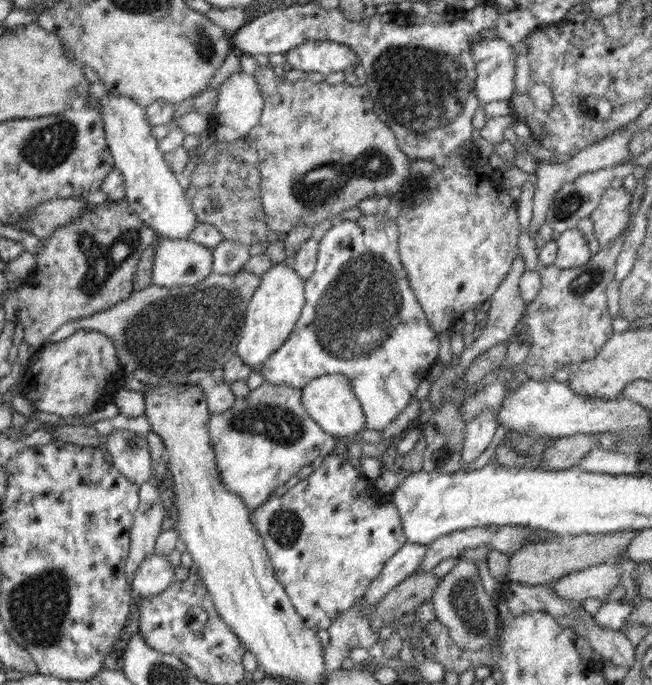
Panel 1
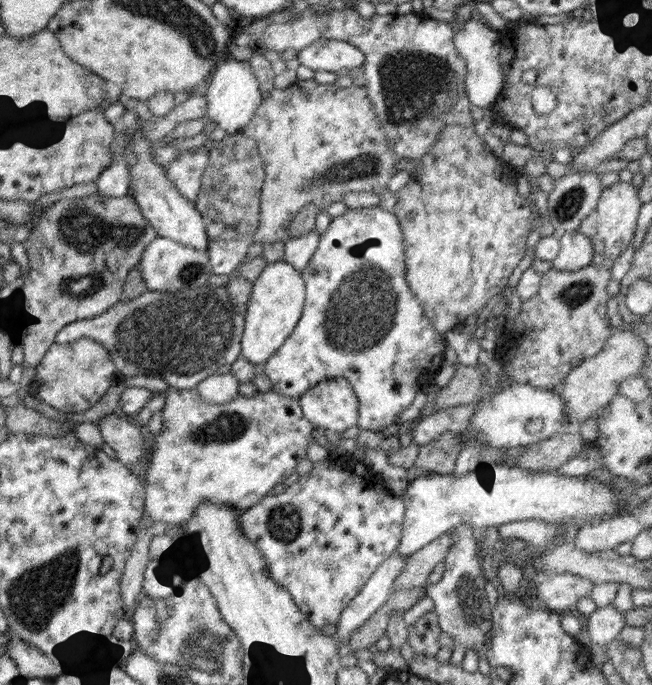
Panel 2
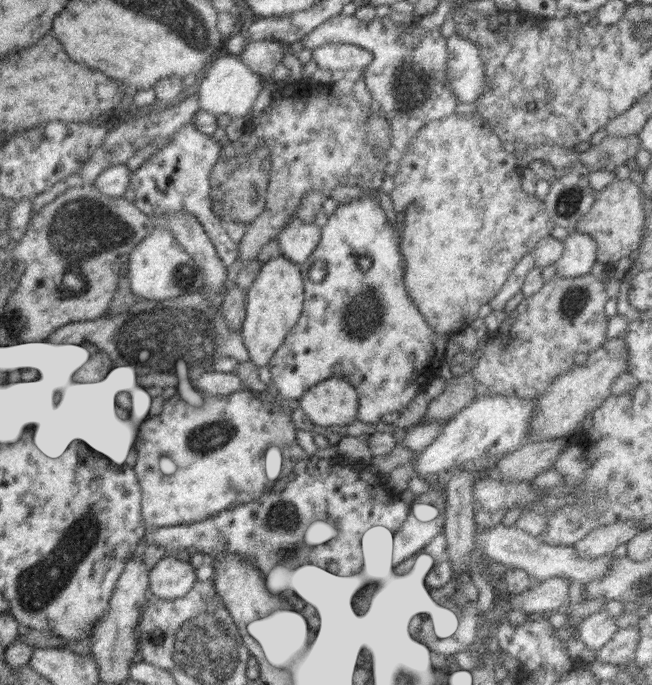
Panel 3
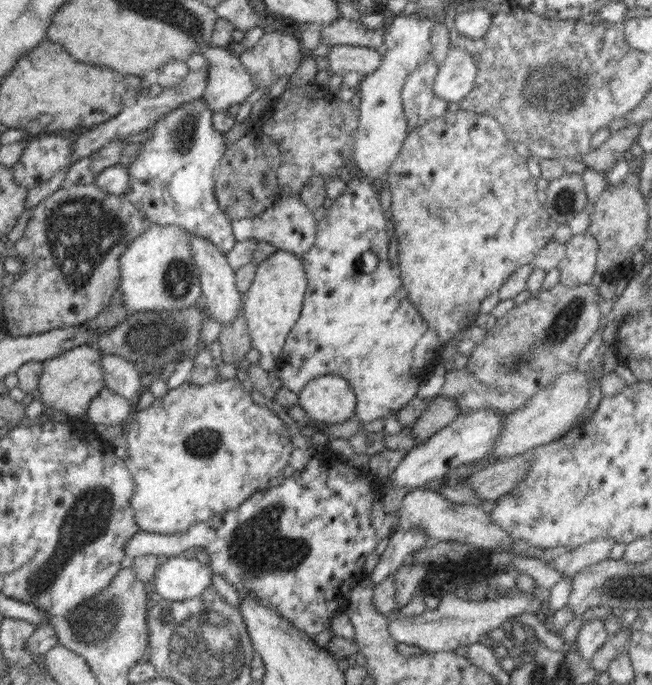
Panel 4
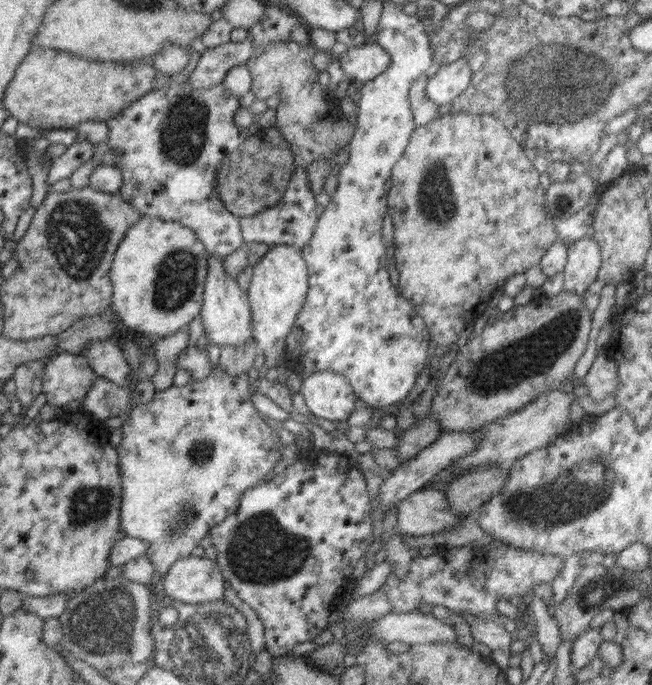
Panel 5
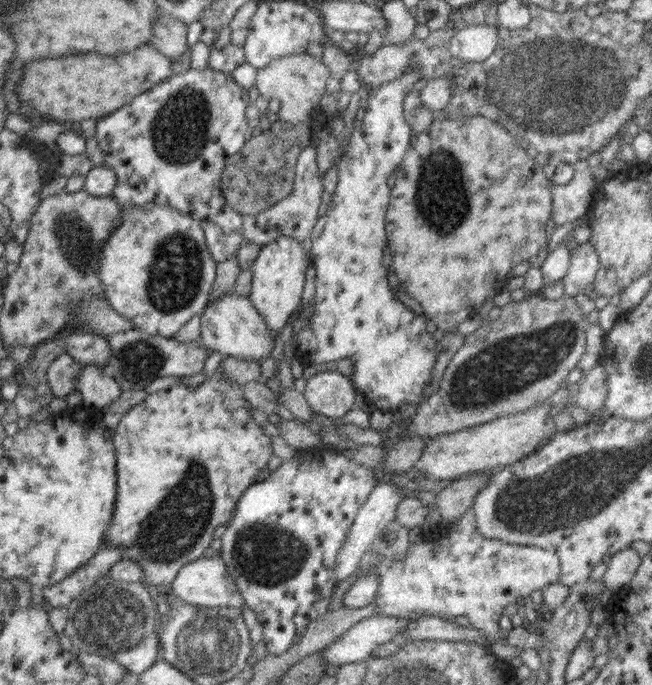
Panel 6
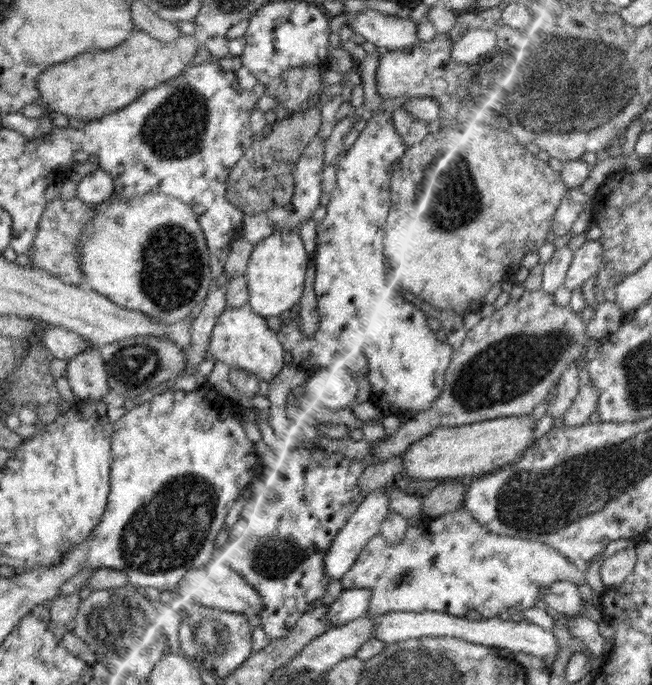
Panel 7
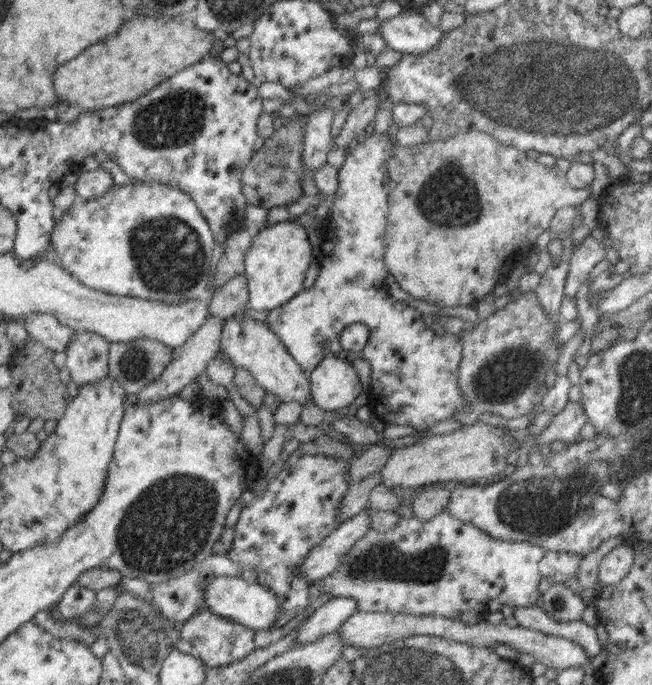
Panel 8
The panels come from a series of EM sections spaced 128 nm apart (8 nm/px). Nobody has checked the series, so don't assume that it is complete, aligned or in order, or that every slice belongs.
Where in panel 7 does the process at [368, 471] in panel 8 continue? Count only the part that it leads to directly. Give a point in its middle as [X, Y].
[508, 364]

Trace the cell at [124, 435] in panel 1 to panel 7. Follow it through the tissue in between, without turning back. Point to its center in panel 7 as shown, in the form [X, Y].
[87, 375]

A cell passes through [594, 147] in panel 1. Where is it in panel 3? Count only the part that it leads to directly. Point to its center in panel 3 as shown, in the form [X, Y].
[631, 123]

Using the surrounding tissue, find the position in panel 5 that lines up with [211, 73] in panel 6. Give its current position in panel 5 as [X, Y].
[211, 73]

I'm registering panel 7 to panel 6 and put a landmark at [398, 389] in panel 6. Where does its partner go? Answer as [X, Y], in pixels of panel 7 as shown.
[400, 386]

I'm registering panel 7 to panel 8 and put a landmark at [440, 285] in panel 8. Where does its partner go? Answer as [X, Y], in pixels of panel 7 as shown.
[442, 282]

